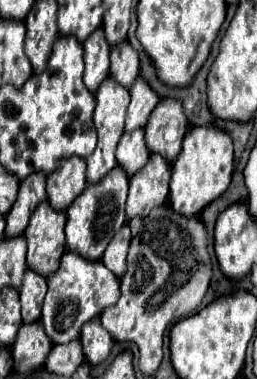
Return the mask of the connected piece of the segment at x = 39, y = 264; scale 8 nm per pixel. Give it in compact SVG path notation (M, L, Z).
M48 201L36 207L30 223L24 231L24 239L28 243L28 267L42 277L52 275L60 257L66 251L64 245L64 211L56 211L48 205Z

